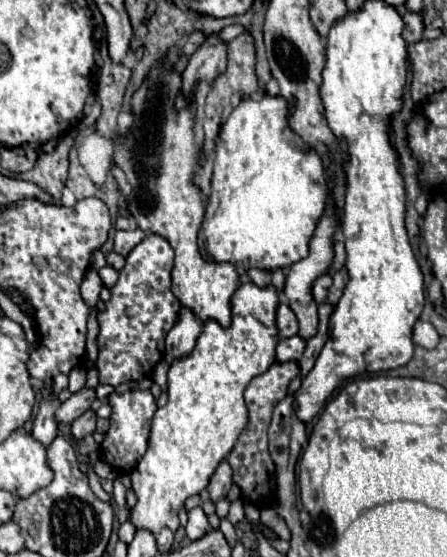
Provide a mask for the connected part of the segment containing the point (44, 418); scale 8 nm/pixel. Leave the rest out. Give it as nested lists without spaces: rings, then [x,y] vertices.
[[[47,382],[47,388],[41,390],[43,392],[43,402],[41,402],[39,414],[33,420],[33,432],[31,432],[33,438],[37,438],[37,442],[41,442],[45,448],[57,436],[57,422],[55,422],[53,416],[55,416],[55,410],[59,408],[59,400],[49,398],[49,390],[51,390],[51,382]]]

